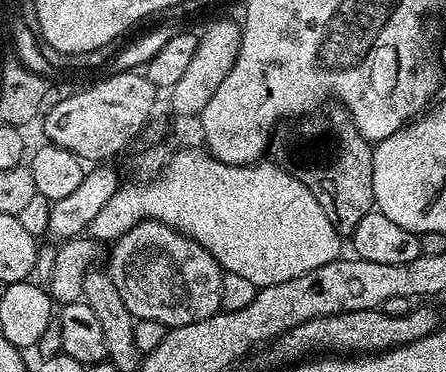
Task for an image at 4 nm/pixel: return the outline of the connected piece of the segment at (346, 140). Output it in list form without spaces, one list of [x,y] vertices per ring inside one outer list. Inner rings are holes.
[[[337,103],[326,108],[282,127],[287,127],[287,129],[279,128],[270,138],[268,153],[282,168],[292,170],[294,177],[300,179],[300,183],[304,183],[304,187],[308,187],[312,195],[316,195],[316,203],[324,207],[324,215],[328,215],[328,220],[331,221],[332,227],[336,227],[338,233],[353,235],[360,219],[364,219],[364,215],[368,215],[375,208],[372,195],[372,155],[374,151],[371,142],[366,141],[364,135],[360,135],[347,109]],[[294,141],[326,142],[315,147],[314,162],[311,165],[295,167]]]

